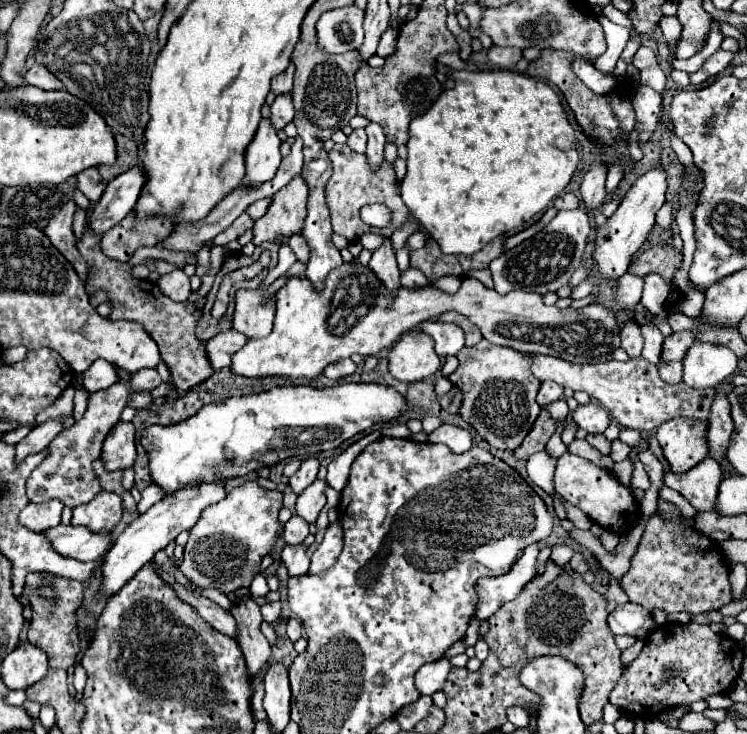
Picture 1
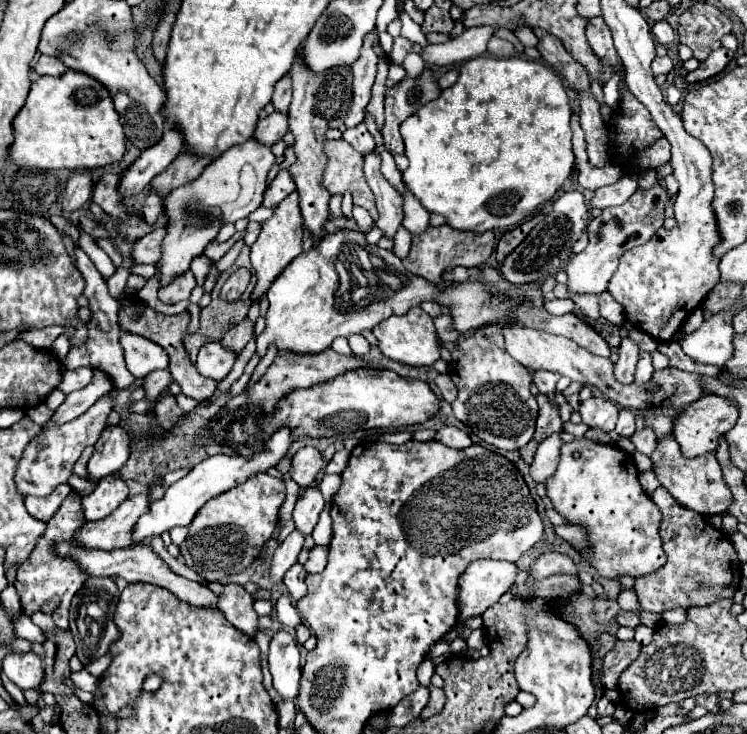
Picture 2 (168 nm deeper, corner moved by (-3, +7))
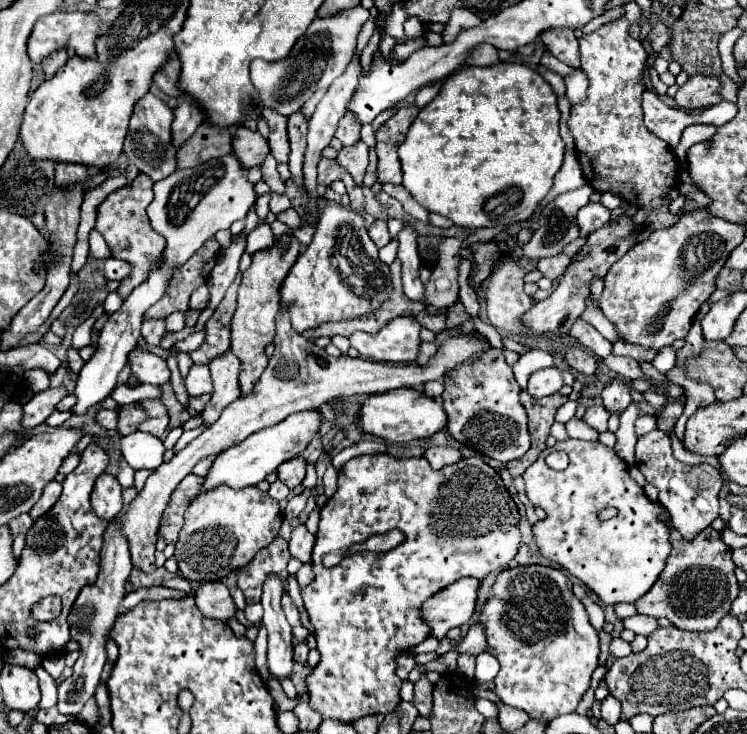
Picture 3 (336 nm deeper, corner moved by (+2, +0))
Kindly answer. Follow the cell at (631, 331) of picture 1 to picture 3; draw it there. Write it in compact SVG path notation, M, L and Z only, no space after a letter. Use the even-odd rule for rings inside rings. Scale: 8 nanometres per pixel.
M611 379L605 383L601 397L609 413L621 413L631 403L631 387L623 379Z

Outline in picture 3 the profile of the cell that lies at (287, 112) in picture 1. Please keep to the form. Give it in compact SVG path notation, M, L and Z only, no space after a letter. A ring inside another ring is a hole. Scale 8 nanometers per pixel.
M239 125L233 135L233 153L247 163L247 169L251 169L255 165L261 165L271 153L271 149L269 141L259 131L251 131Z

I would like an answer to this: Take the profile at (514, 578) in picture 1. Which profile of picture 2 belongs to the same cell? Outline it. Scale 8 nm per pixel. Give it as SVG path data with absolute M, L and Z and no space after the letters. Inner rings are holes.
M476 560L460 576L458 586L458 622L470 616L482 616L514 584L518 570L512 562Z

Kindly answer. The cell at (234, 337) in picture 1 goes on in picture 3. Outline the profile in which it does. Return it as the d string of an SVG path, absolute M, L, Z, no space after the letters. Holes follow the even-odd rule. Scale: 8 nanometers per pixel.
M193 365L189 369L189 375L185 379L185 389L189 395L203 395L203 393L211 393L213 391L213 383L211 383L211 375L209 375L209 367L207 365Z

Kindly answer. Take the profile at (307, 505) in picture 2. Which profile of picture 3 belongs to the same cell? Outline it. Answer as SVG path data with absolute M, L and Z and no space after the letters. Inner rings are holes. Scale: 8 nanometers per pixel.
M297 525L291 533L291 541L289 541L289 553L291 557L307 563L311 561L311 551L315 545L315 535L311 535L307 531L305 525Z

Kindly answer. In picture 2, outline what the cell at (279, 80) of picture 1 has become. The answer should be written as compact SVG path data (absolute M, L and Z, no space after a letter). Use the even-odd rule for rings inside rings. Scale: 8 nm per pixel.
M286 74L282 80L278 80L276 84L276 90L274 90L274 96L272 96L272 104L276 110L280 110L282 114L288 114L288 106L290 106L290 100L292 100L292 80L290 76Z

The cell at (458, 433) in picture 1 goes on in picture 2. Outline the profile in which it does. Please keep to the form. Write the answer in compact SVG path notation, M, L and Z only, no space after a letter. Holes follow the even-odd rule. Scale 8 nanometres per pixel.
M442 426L438 432L436 432L436 440L450 446L450 448L456 448L456 450L462 450L462 448L468 448L472 444L470 436L466 432L462 432L460 428L454 428L454 426Z

